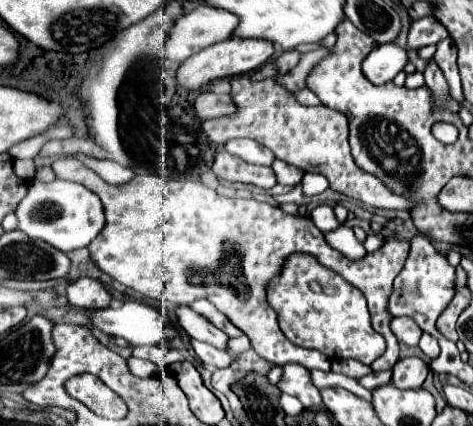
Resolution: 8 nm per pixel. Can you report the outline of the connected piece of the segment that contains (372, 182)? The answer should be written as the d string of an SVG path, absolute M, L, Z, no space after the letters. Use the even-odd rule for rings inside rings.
M248 75L230 77L230 87L232 101L236 103L236 111L230 115L230 119L202 121L202 129L212 143L226 145L234 137L248 137L272 149L272 153L278 159L292 163L298 169L324 175L330 181L330 189L350 199L380 209L410 211L414 207L414 203L408 197L392 193L380 179L376 179L376 175L370 175L356 167L348 145L348 119L340 111L328 109L324 105L302 109L298 107L290 91L282 89L272 79L252 83Z

